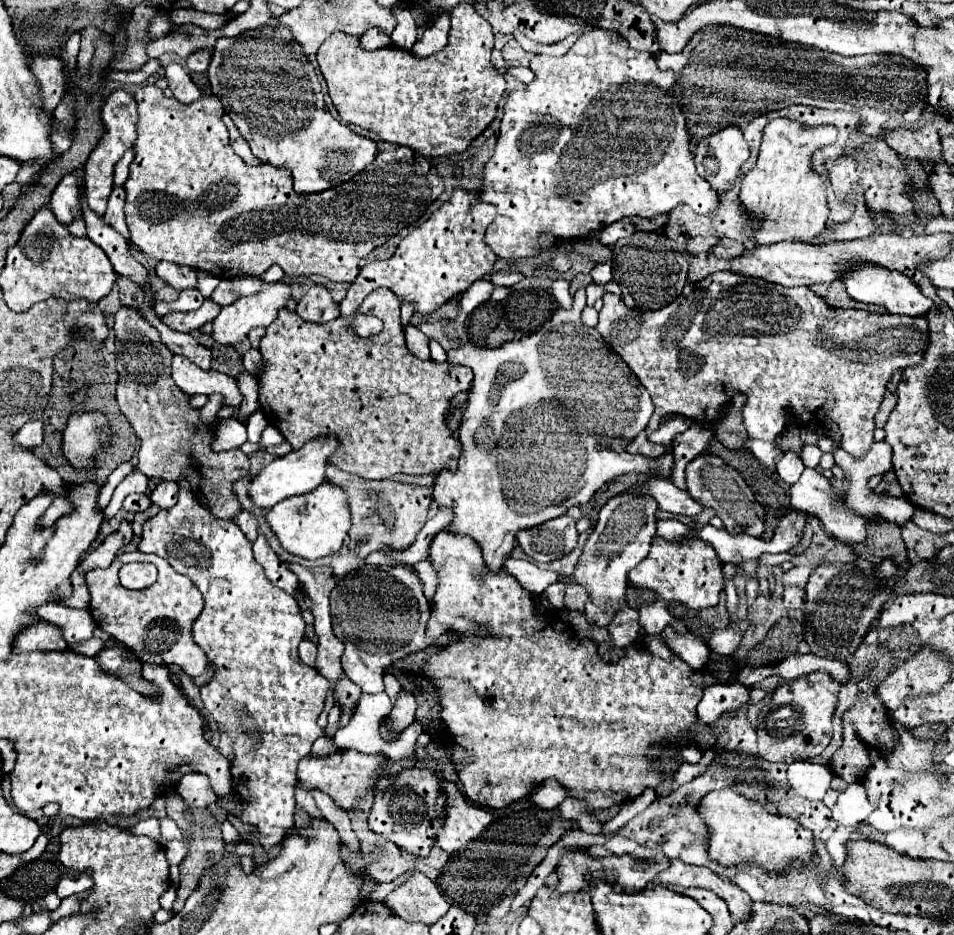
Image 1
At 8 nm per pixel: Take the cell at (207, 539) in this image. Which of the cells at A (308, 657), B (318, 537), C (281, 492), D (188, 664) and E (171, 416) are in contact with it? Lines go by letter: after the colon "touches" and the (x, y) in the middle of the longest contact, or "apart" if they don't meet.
A: touches (300, 656)
B: apart
C: apart
D: touches (198, 591)
E: touches (200, 502)

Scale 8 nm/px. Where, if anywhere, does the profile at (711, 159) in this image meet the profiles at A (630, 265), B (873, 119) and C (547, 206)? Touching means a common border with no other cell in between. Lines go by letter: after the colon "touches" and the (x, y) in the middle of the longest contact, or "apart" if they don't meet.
A: apart
B: touches (708, 135)
C: touches (703, 177)

